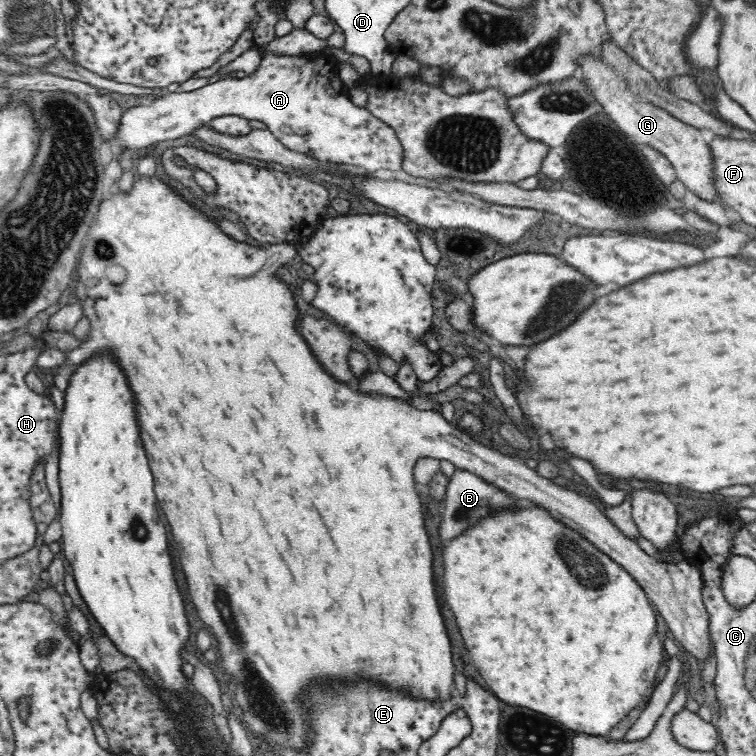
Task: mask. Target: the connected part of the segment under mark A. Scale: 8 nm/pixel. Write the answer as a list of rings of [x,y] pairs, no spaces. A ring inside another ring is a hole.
[[[324,49],[317,53],[317,56],[313,55],[296,55],[296,56],[274,56],[273,54],[268,54],[264,56],[261,60],[261,65],[259,69],[251,74],[246,75],[244,78],[238,80],[236,77],[228,79],[219,79],[212,84],[207,84],[192,90],[189,92],[181,91],[167,91],[164,90],[158,98],[154,99],[151,102],[141,104],[135,107],[130,107],[122,114],[120,120],[120,126],[118,126],[118,132],[116,132],[116,138],[110,140],[111,150],[114,155],[119,156],[119,152],[124,148],[128,147],[130,151],[137,152],[140,148],[146,148],[146,146],[152,146],[157,142],[162,142],[162,140],[176,140],[176,138],[182,138],[186,134],[194,134],[198,128],[206,126],[212,119],[215,119],[219,116],[239,116],[240,118],[248,120],[260,120],[266,124],[267,129],[282,143],[286,148],[292,149],[294,152],[299,152],[313,159],[318,159],[326,163],[340,163],[348,166],[361,167],[364,171],[370,171],[373,173],[385,173],[389,170],[400,170],[402,162],[402,151],[399,140],[397,140],[395,132],[387,124],[384,124],[384,121],[378,120],[371,112],[368,112],[368,109],[365,107],[356,106],[346,95],[342,94],[342,85],[343,82],[340,80],[340,77],[337,73],[337,68],[340,62],[336,61],[334,57],[331,57],[330,54],[327,54]]]

